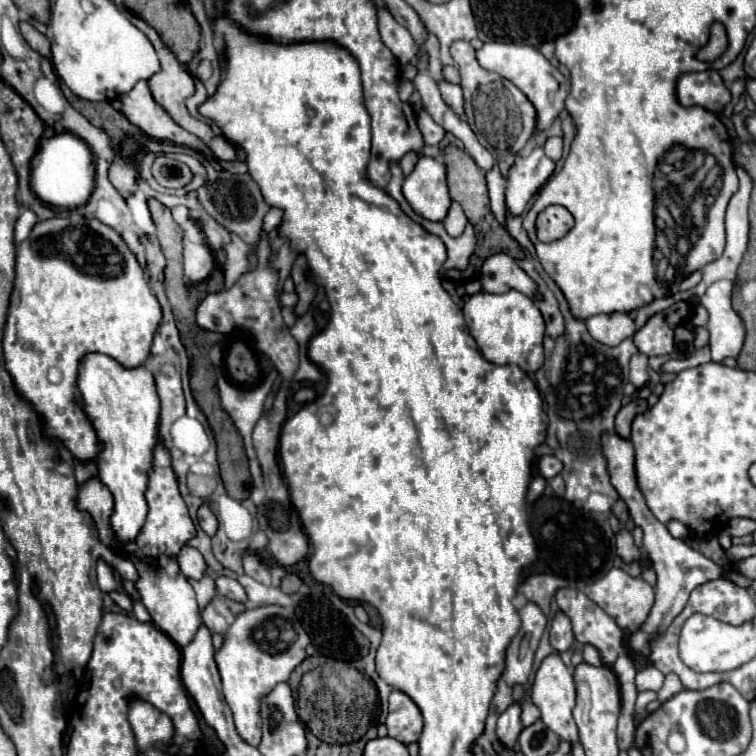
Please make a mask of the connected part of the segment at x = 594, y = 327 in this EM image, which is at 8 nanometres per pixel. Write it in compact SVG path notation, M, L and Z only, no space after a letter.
M598 314L588 318L586 326L592 338L606 346L618 346L624 338L630 338L636 332L634 320L628 314Z

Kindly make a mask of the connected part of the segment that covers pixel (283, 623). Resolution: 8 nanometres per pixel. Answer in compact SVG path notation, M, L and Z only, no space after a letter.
M256 606L236 616L214 660L222 678L224 698L232 708L238 734L252 746L260 744L260 700L280 682L288 682L292 670L306 658L310 638L302 624L282 606Z

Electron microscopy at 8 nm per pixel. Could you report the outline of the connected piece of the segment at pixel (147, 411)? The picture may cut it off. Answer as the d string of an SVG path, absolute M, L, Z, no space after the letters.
M104 354L84 356L80 364L78 388L82 392L84 410L94 424L100 442L104 444L98 456L98 478L112 492L114 508L108 524L116 540L116 550L122 550L128 542L136 540L148 514L144 494L148 490L148 474L152 470L154 448L158 444L156 430L160 400L154 378L144 366L128 370Z

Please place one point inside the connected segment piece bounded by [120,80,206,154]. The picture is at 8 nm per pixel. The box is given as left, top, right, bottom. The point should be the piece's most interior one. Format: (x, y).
(138, 106)

